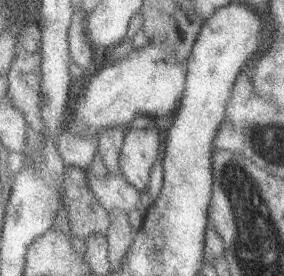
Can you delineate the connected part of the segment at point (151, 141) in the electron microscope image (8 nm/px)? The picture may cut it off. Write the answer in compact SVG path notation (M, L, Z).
M154 127L130 128L123 137L118 158L119 174L139 192L148 184L149 172L162 140L159 133Z

